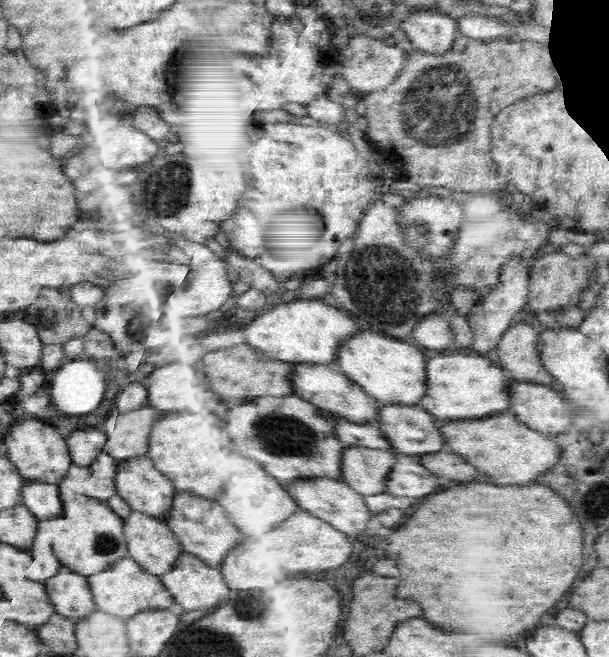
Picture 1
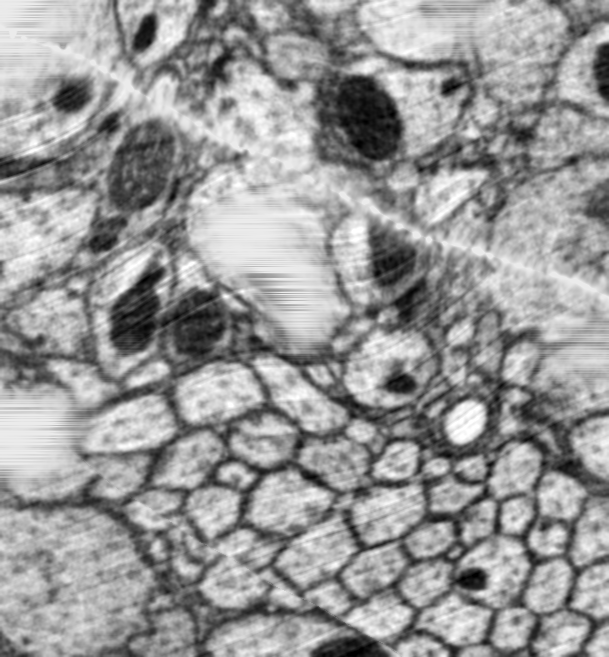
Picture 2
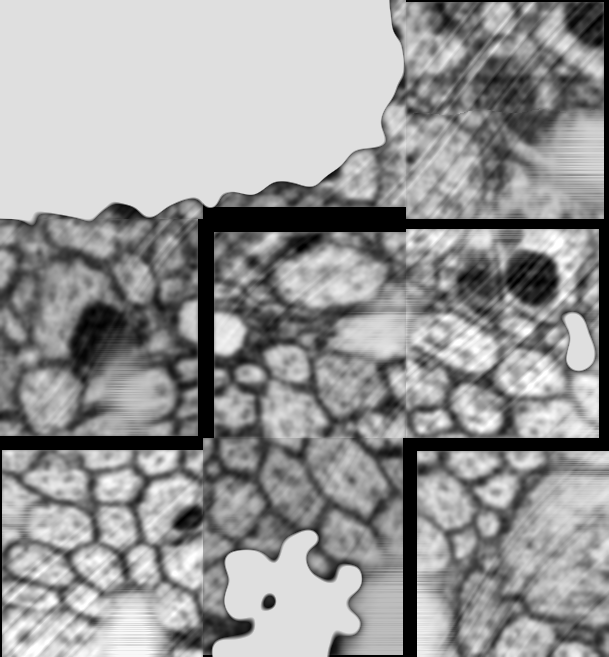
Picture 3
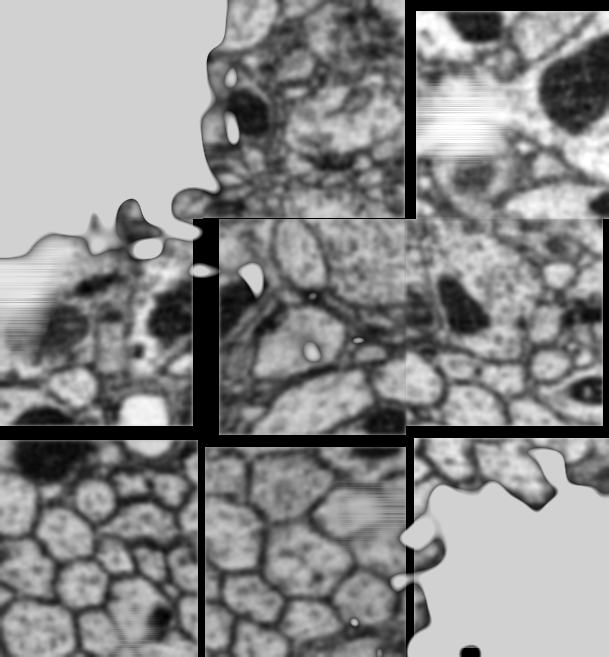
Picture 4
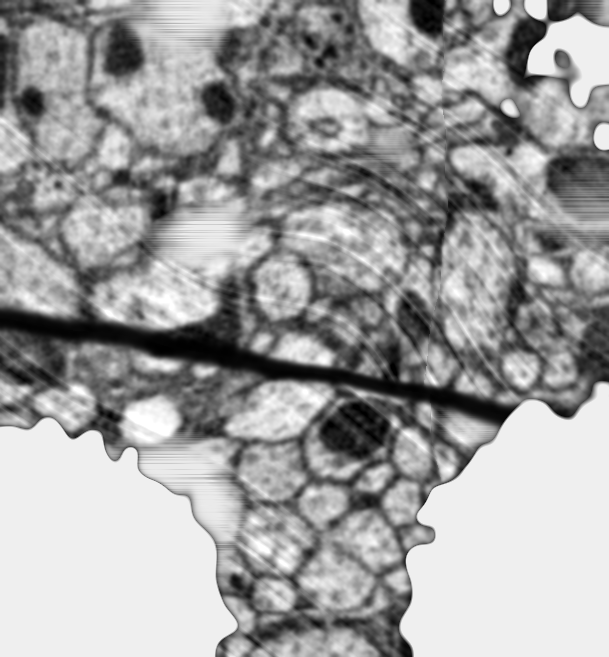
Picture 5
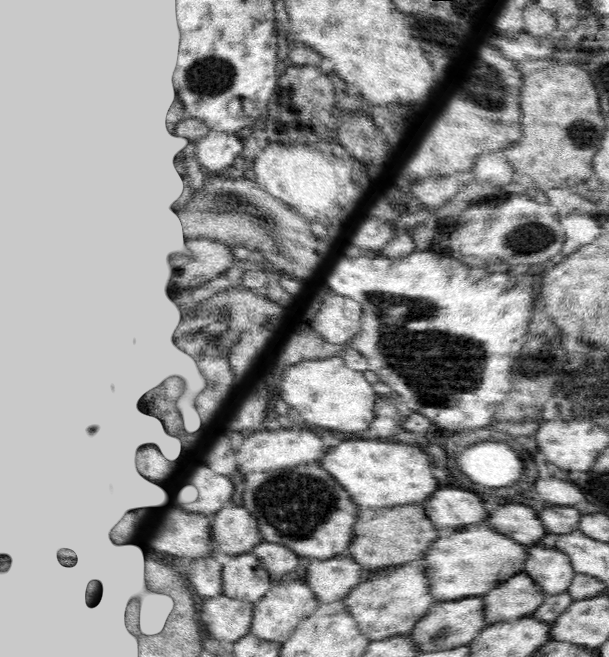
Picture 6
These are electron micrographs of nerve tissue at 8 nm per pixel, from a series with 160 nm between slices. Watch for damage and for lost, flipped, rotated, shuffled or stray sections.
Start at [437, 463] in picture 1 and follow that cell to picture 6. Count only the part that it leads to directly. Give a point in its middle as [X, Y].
[204, 574]

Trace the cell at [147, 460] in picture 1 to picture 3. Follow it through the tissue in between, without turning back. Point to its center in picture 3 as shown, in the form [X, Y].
[240, 444]

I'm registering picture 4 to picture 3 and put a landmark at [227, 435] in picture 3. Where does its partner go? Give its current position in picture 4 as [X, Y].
[168, 540]

